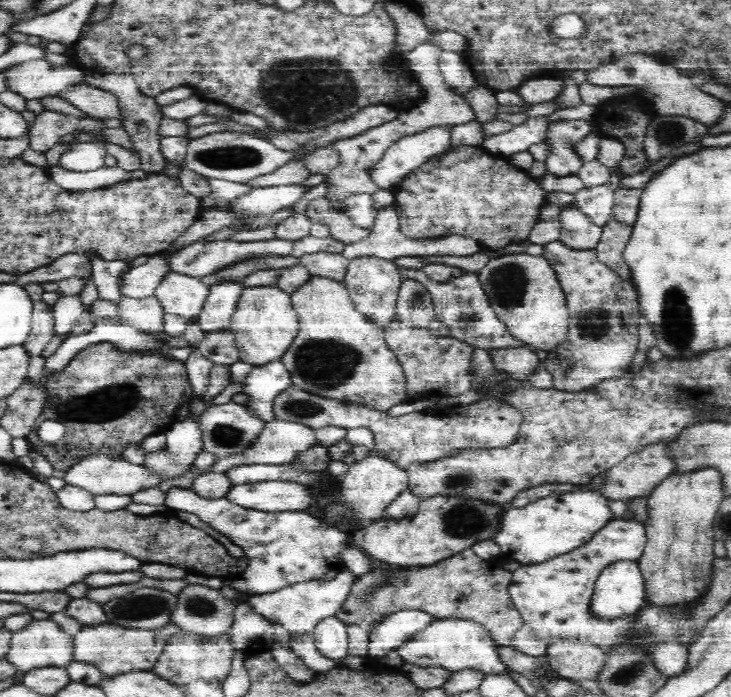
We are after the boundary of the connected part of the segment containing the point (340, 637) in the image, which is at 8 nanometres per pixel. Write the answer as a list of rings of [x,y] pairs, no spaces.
[[[335,617],[319,622],[312,636],[321,654],[333,660],[340,660],[348,654],[346,625]]]

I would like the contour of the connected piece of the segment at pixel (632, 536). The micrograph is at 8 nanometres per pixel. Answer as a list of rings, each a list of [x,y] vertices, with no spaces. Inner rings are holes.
[[[615,517],[588,544],[544,562],[520,566],[511,572],[509,586],[515,610],[547,646],[582,642],[606,652],[630,647],[642,650],[661,675],[672,677],[684,672],[688,664],[687,646],[673,640],[658,640],[654,627],[643,622],[642,610],[626,614],[620,619],[602,618],[593,610],[594,586],[603,566],[622,557],[638,560],[647,538],[648,533],[642,521]]]

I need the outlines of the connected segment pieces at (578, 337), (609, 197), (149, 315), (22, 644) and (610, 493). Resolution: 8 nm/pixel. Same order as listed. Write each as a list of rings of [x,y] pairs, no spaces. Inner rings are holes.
[[[559,240],[543,245],[543,258],[550,264],[561,289],[564,290],[568,311],[569,329],[566,338],[547,351],[543,360],[545,369],[554,376],[553,387],[558,390],[581,391],[592,388],[600,382],[625,377],[634,358],[639,343],[640,318],[635,288],[632,281],[625,279],[602,262],[594,250],[572,250],[566,248]]]
[[[605,185],[597,188],[584,188],[575,196],[574,207],[594,225],[604,228],[613,219],[615,188]]]
[[[122,294],[118,303],[120,303],[120,311],[122,311],[122,320],[128,324],[144,331],[153,332],[165,341],[170,337],[164,331],[166,309],[162,307],[162,303],[156,295],[139,299]]]
[[[53,619],[34,620],[20,631],[16,631],[13,637],[12,649],[4,656],[12,662],[18,670],[27,673],[32,669],[46,666],[66,667],[74,661],[75,636],[66,630],[61,623]]]
[[[665,443],[646,446],[640,452],[623,458],[603,473],[601,481],[598,482],[597,491],[600,496],[609,500],[620,500],[625,503],[637,501],[640,498],[649,497],[657,486],[671,476],[672,471],[673,464],[666,454]]]

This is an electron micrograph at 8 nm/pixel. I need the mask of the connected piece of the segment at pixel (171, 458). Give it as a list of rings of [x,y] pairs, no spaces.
[[[178,419],[165,433],[168,452],[147,454],[144,465],[176,478],[190,466],[197,452],[202,449],[202,437],[194,419]]]

